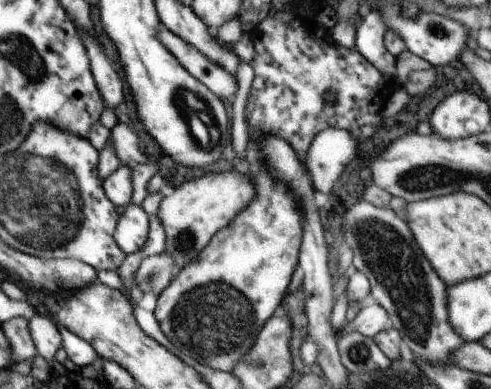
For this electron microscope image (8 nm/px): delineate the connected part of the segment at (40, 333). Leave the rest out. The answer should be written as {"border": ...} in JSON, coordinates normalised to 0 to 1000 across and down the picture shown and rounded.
{"border":[[[77,810],[59,820],[59,841],[79,902],[75,913],[106,931],[112,923],[112,907],[126,895],[126,861],[118,833],[110,833],[102,815]]]}

